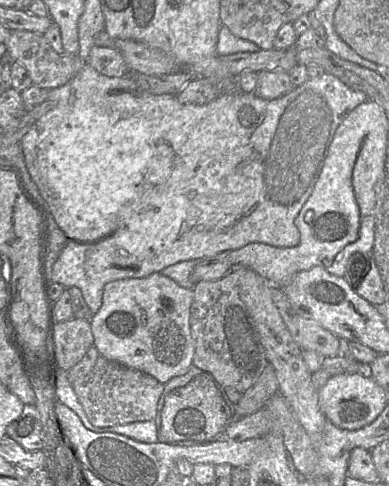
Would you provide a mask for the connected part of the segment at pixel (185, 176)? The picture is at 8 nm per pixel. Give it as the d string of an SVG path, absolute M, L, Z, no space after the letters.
M85 65L83 72L66 84L49 89L47 100L55 101L55 106L37 120L20 141L26 167L45 201L48 215L69 238L53 264L49 281L60 281L65 288L78 287L94 315L102 306L103 289L111 281L147 277L178 262L215 257L251 243L276 247L298 245L300 232L295 225L295 218L314 189L334 133L344 118L368 99L364 92L347 86L334 75L324 73L318 78L309 78L276 99L263 99L254 92L243 92L237 86L235 91L220 94L207 104L184 104L176 95L142 92L128 77L108 77Z

